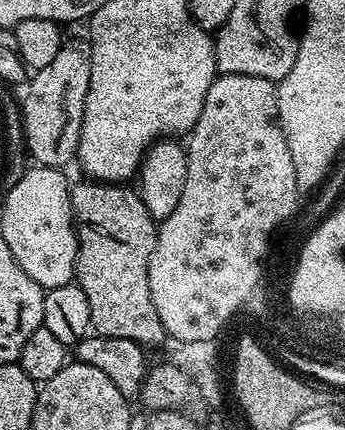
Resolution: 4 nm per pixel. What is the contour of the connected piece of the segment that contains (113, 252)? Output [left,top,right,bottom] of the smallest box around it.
[70,178,166,346]

